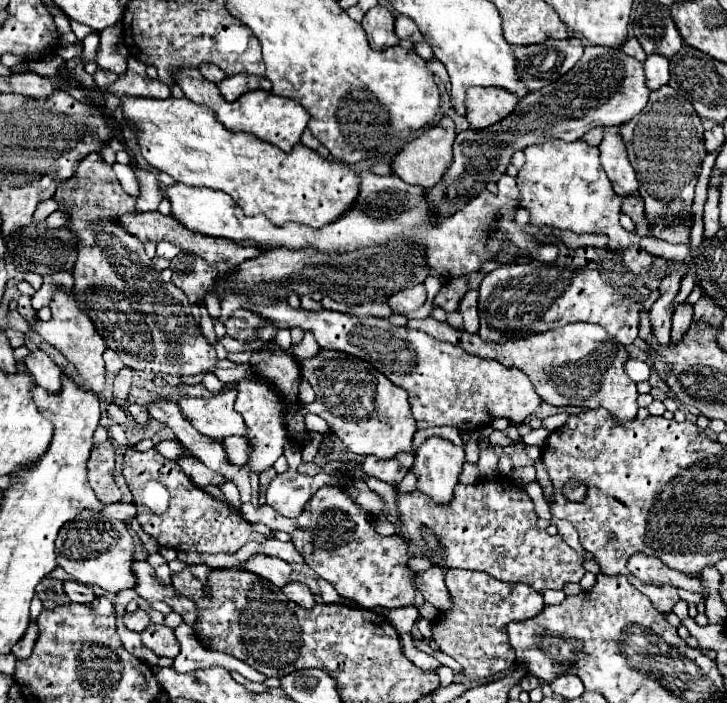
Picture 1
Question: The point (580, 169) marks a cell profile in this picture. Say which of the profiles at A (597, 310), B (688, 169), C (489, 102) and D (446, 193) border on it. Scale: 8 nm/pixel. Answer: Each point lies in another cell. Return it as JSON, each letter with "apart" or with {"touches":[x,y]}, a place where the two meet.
{"A":{"touches":[632,245]},"B":{"touches":[668,241]},"C":"apart","D":{"touches":[552,139]}}

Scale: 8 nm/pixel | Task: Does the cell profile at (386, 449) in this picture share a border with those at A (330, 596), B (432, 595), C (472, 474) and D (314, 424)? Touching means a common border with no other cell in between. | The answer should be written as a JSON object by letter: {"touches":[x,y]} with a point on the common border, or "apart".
{"A":"apart","B":"apart","C":"apart","D":{"touches":[323,419]}}

